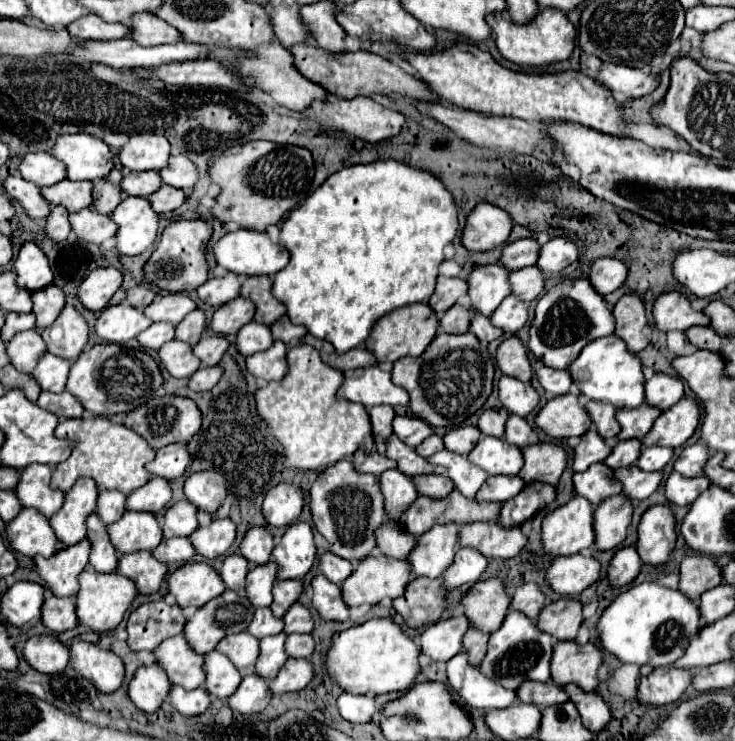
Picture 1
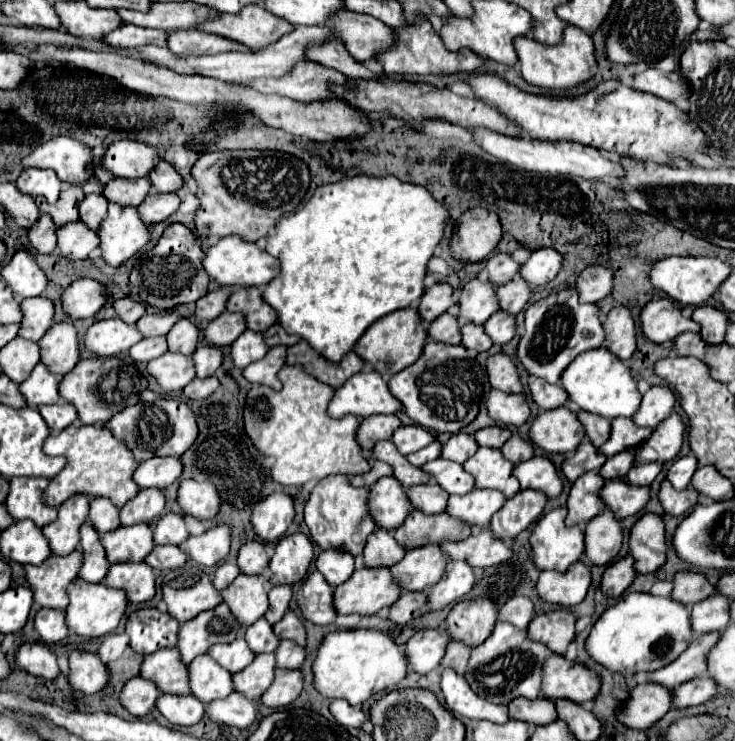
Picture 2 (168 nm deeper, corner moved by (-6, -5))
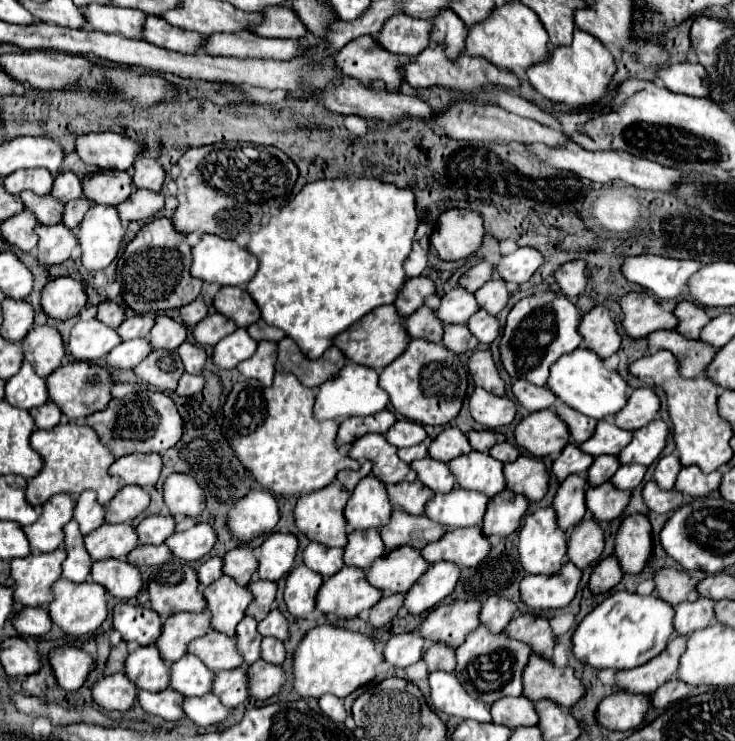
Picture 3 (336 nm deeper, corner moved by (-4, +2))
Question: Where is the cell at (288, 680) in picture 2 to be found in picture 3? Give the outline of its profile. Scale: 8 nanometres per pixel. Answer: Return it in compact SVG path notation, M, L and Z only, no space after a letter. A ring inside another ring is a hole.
M257 660L255 664L249 666L249 688L251 694L259 700L275 696L283 684L287 682L285 670L277 664L267 664L265 660Z

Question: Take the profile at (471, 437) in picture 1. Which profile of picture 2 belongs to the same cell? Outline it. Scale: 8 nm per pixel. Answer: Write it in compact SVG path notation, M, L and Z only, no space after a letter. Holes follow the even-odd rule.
M455 433L451 435L451 439L443 445L443 453L441 457L449 459L449 461L455 461L455 463L465 463L471 455L475 455L477 451L477 443L471 435L465 435L465 433Z

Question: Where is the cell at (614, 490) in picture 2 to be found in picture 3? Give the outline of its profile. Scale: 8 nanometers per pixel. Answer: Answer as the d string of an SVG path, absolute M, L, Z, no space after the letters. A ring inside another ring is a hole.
M605 482L601 486L589 486L585 500L587 500L587 510L591 512L591 516L603 524L623 514L623 510L627 508L631 500L631 492L619 490L611 482Z

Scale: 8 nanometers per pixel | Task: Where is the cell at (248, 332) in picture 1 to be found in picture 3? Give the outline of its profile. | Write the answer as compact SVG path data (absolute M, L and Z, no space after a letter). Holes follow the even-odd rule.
M237 328L233 334L223 338L213 350L213 362L219 368L231 370L239 362L247 360L257 350L257 342L247 334L247 328Z

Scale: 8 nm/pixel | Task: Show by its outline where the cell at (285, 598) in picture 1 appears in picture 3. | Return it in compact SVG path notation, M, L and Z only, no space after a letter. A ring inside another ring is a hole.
M259 580L259 582L251 582L249 584L253 596L255 596L255 604L251 604L251 608L247 608L247 614L253 616L255 620L263 620L273 604L275 604L275 594L277 594L277 584L275 582L267 582L267 580Z

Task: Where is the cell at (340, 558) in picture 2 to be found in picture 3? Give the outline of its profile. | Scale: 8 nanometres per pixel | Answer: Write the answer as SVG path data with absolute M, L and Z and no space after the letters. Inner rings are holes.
M311 542L303 552L303 562L323 578L329 578L345 566L343 548L329 548L325 544Z

